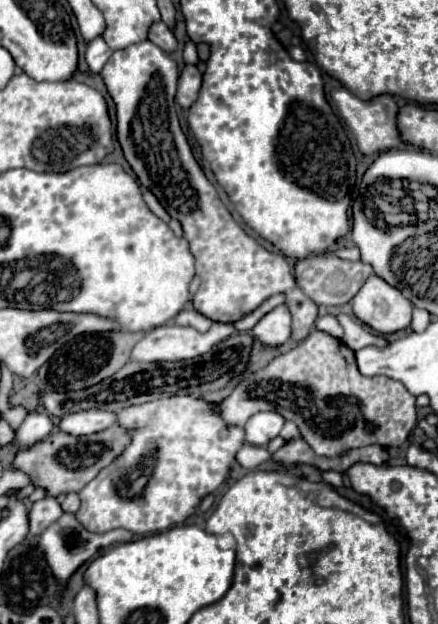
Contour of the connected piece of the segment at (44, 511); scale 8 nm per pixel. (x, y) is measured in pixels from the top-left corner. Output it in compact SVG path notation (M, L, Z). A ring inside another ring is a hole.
M45 498L33 504L31 512L29 512L29 520L31 520L31 534L41 534L49 524L53 524L55 520L59 520L63 514L57 498Z

